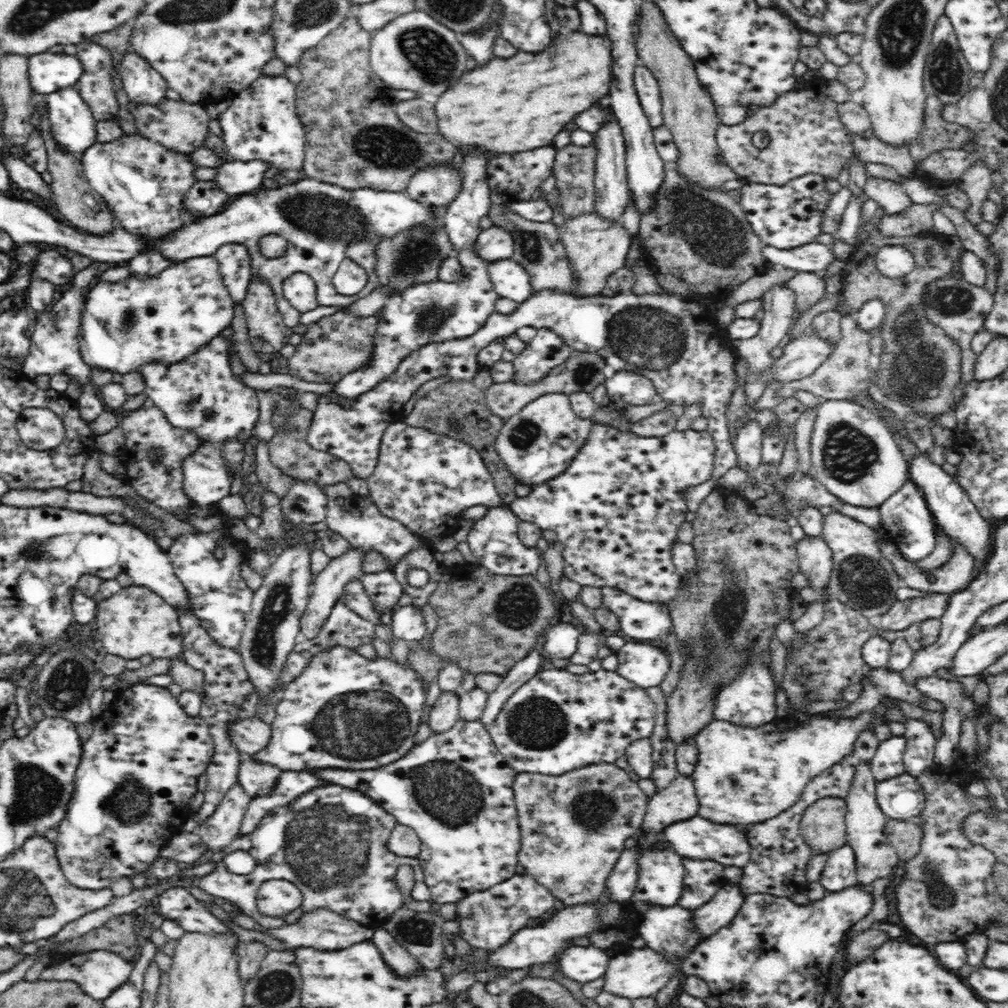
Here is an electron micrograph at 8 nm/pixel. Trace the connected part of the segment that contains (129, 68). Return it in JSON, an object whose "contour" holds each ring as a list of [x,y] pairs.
{"contour":[[[126,52],[120,61],[124,92],[133,104],[158,104],[169,86],[165,78],[136,52]]]}

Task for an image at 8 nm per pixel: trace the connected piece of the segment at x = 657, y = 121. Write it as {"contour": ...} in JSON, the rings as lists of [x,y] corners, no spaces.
{"contour":[[[639,64],[634,68],[633,81],[637,97],[650,125],[652,128],[661,127],[663,125],[661,92],[656,77],[648,68]]]}

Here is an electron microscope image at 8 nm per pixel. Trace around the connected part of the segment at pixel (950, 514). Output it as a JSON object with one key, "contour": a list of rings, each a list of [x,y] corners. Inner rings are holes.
{"contour":[[[918,452],[918,456],[910,458],[909,480],[916,483],[922,490],[928,503],[928,508],[935,516],[935,522],[951,538],[951,541],[962,545],[970,553],[980,567],[992,548],[990,525],[978,512],[975,504],[969,499],[968,493],[957,483],[953,476],[948,475],[940,464],[932,463],[927,454]]]}

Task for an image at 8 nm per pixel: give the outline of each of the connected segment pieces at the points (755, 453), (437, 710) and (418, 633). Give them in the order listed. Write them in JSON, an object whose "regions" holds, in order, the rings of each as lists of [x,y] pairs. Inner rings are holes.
{"regions":[[[[752,419],[739,429],[738,436],[733,442],[737,454],[737,465],[749,474],[752,474],[762,461],[762,441],[762,427]]],[[[460,689],[455,692],[442,692],[436,702],[431,706],[428,714],[428,726],[432,732],[446,732],[450,730],[459,718]]],[[[414,605],[397,606],[392,612],[393,636],[409,643],[426,636],[426,622],[422,610]]]]}

